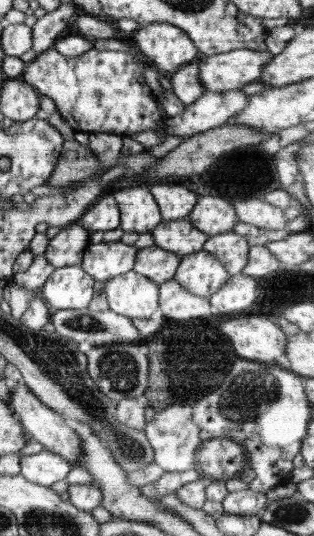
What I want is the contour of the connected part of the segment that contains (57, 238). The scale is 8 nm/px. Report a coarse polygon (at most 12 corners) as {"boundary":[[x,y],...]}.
{"boundary":[[78,222],[61,228],[44,252],[54,266],[82,262],[90,231]]}

